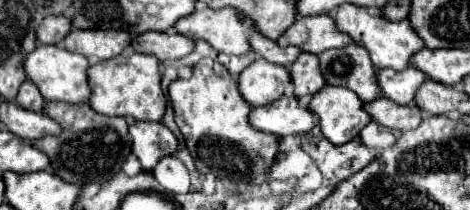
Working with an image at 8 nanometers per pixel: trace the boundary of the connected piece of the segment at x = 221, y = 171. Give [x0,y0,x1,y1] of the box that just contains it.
[168,58,282,186]

